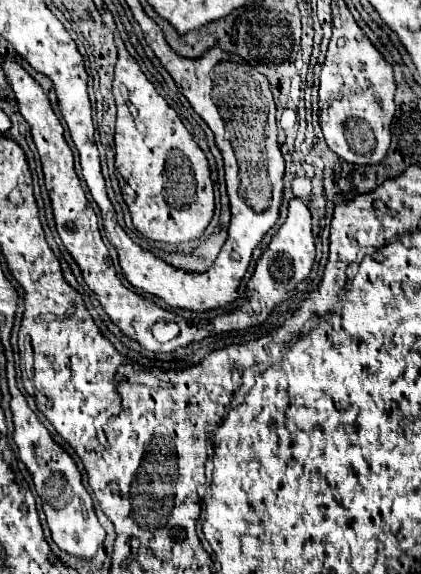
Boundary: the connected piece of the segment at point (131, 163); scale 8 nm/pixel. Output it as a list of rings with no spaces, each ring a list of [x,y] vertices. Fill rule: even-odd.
[[[117,31],[115,43],[119,49],[113,81],[113,95],[117,101],[115,169],[133,225],[143,237],[159,243],[199,239],[215,209],[207,157],[193,141],[179,115],[155,91],[137,61],[127,53]]]

